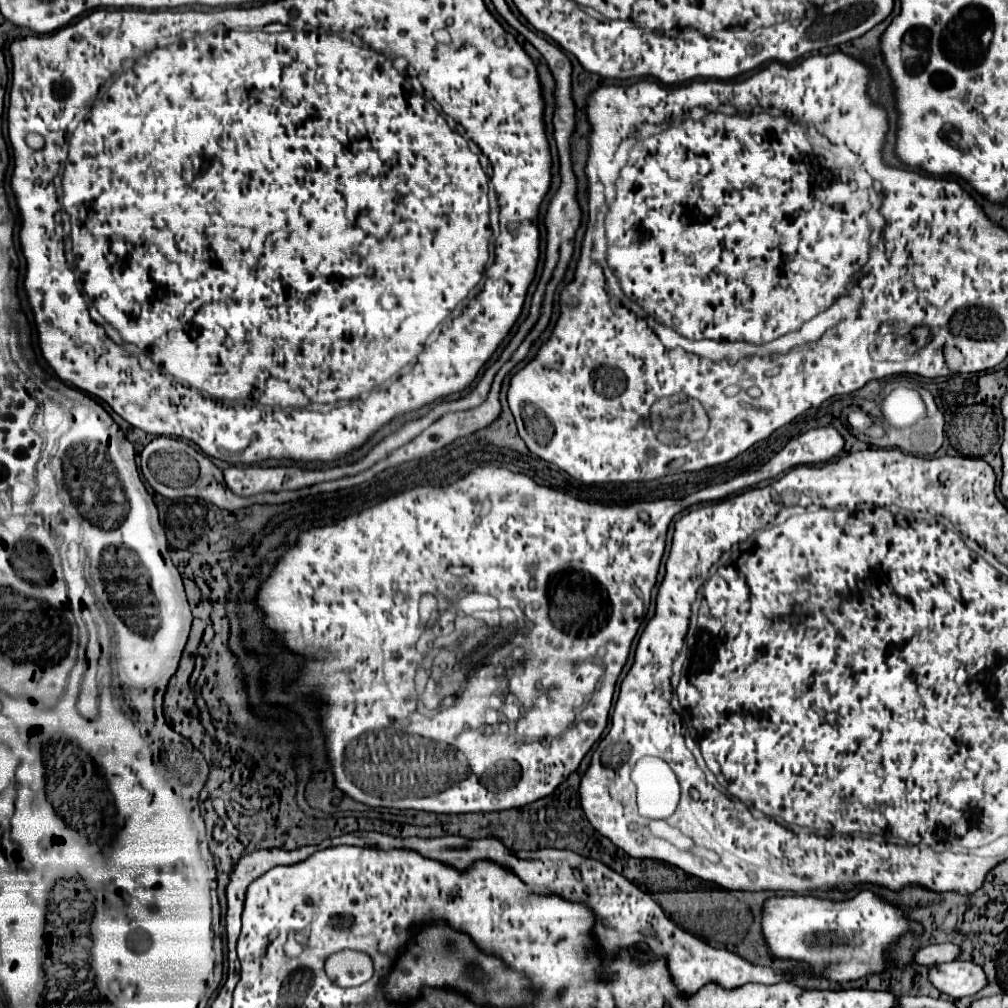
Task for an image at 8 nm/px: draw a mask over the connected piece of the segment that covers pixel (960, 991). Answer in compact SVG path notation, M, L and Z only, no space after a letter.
M958 959L930 967L928 979L940 993L950 995L952 999L972 997L986 985L982 967L978 967L976 963L958 961Z

